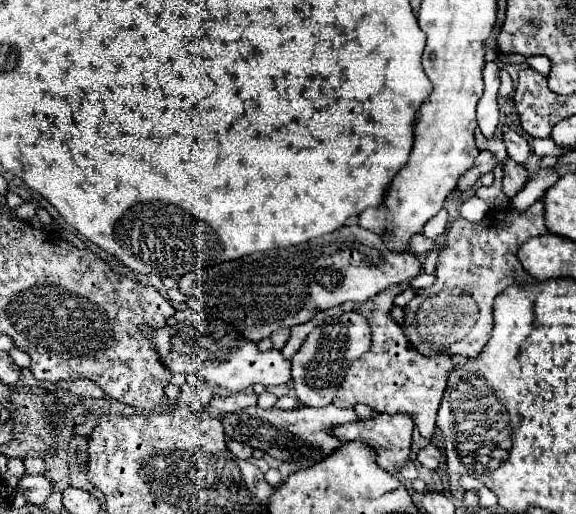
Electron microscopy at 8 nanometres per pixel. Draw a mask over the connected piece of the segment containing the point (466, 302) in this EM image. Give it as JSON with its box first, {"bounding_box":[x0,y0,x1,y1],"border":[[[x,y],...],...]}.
{"bounding_box":[403,201,545,357],"border":[[[537,201],[523,215],[507,209],[489,211],[479,223],[455,219],[447,229],[447,243],[439,251],[437,281],[419,291],[419,295],[405,307],[403,331],[411,345],[425,357],[435,353],[477,357],[493,331],[493,303],[509,285],[535,285],[539,281],[529,275],[519,263],[519,247],[537,235],[545,235],[543,203]]]}

